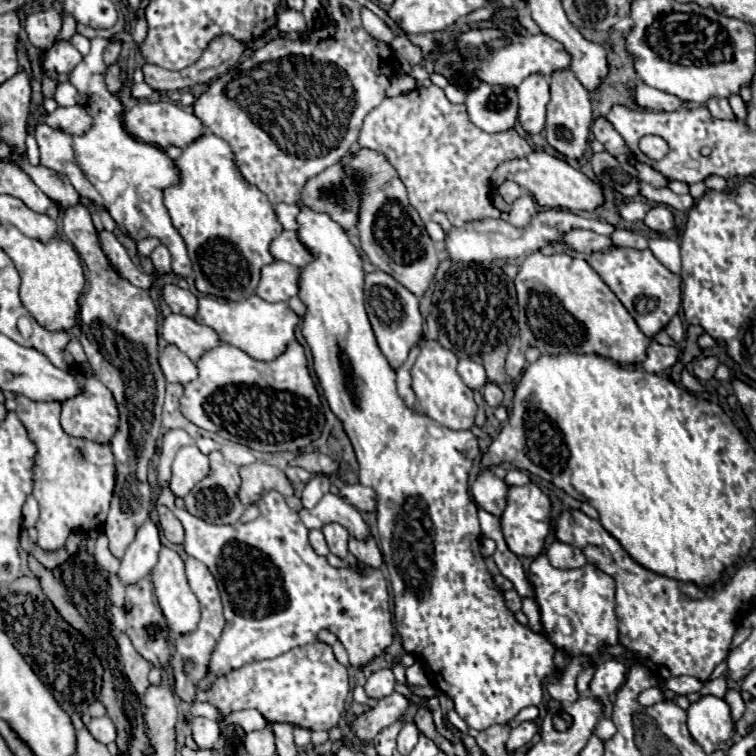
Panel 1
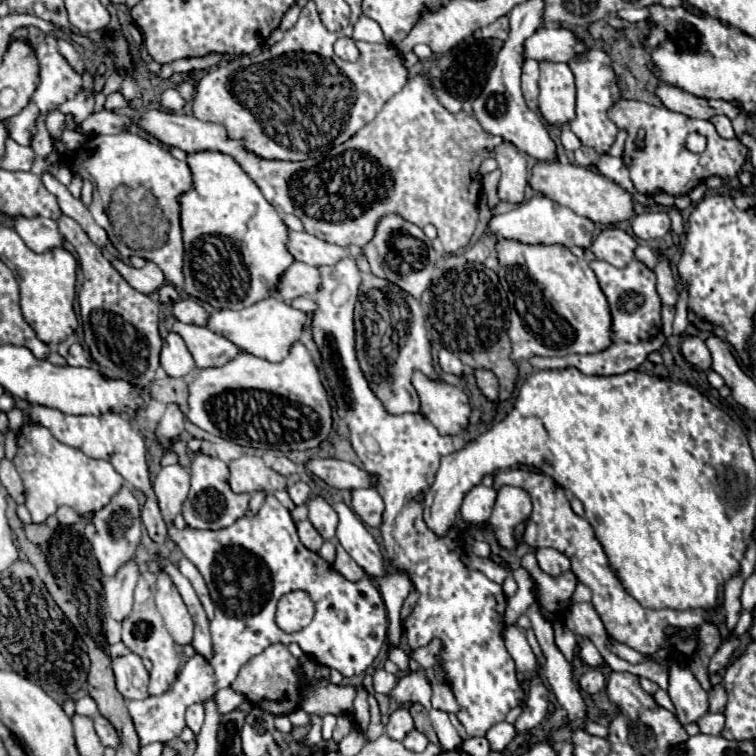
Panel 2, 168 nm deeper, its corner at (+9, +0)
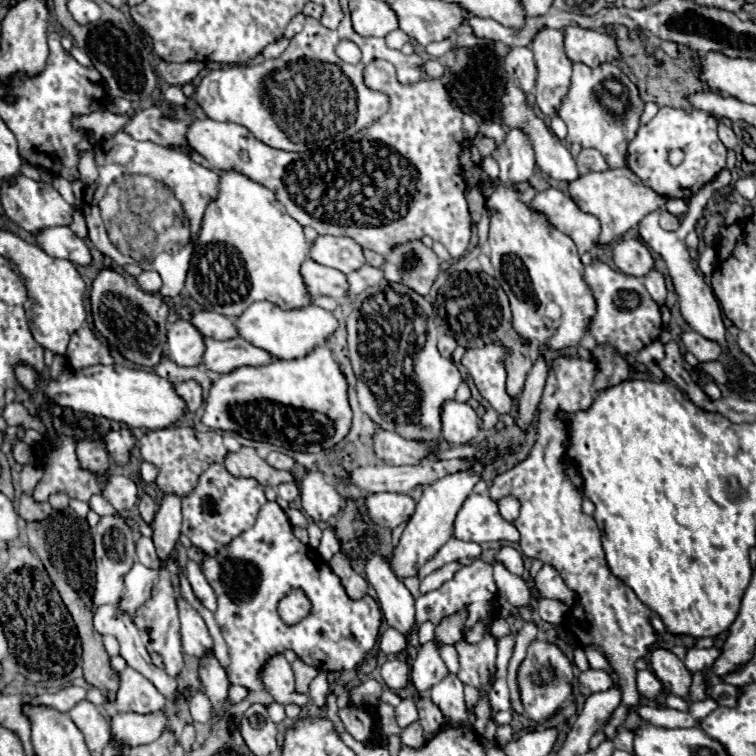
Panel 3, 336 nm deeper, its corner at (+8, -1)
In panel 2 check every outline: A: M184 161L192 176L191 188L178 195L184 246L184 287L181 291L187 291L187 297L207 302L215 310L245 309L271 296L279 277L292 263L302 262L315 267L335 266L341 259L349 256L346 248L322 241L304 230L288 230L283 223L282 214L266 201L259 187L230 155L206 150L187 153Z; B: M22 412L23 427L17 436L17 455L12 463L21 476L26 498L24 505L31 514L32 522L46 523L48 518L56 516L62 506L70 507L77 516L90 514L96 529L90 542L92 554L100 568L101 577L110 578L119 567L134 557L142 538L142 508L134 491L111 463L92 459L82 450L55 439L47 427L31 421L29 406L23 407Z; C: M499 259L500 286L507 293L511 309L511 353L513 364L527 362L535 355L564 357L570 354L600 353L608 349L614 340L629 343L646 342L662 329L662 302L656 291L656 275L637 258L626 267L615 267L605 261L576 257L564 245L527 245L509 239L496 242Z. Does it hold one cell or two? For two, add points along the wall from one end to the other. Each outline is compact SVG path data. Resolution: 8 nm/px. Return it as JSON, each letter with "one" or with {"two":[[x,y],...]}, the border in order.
{"A":{"two":[[288,230],[285,245],[286,250],[294,261]]},"B":{"two":[[125,484],[98,511],[91,515]]},"C":{"two":[[588,261],[587,263],[594,273],[608,303],[612,319],[612,337],[614,339]]}}

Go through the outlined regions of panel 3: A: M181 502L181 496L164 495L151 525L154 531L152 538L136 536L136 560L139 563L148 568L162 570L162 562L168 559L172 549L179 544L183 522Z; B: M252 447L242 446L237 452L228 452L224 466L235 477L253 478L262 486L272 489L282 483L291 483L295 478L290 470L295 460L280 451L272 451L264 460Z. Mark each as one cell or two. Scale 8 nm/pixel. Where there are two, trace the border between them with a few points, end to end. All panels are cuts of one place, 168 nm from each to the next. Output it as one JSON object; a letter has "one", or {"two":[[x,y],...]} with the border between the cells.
{"A":{"two":[[151,539],[155,554],[162,561]]},"B":{"two":[[265,461],[280,470],[289,471]]}}

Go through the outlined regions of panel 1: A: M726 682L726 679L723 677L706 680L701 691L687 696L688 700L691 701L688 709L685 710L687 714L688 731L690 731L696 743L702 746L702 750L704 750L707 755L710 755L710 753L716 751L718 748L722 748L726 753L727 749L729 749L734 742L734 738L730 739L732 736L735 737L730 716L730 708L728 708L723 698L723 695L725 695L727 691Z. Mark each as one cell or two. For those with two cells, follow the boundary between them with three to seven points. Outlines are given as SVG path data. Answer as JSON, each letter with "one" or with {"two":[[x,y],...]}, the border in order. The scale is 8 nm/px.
{"A":{"two":[[722,698],[713,694],[700,694],[691,702]]}}

